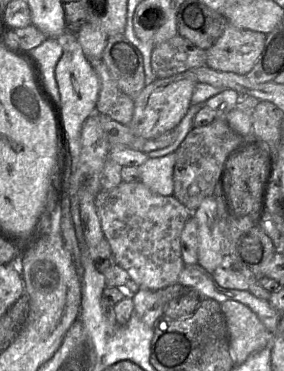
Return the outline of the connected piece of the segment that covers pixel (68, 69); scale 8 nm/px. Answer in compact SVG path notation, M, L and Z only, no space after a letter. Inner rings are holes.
M67 30L57 38L62 46L63 54L55 68L56 81L60 93L59 105L66 134L70 134L71 140L81 139L81 130L86 119L96 112L99 97L100 80L84 54L79 44L76 33Z

